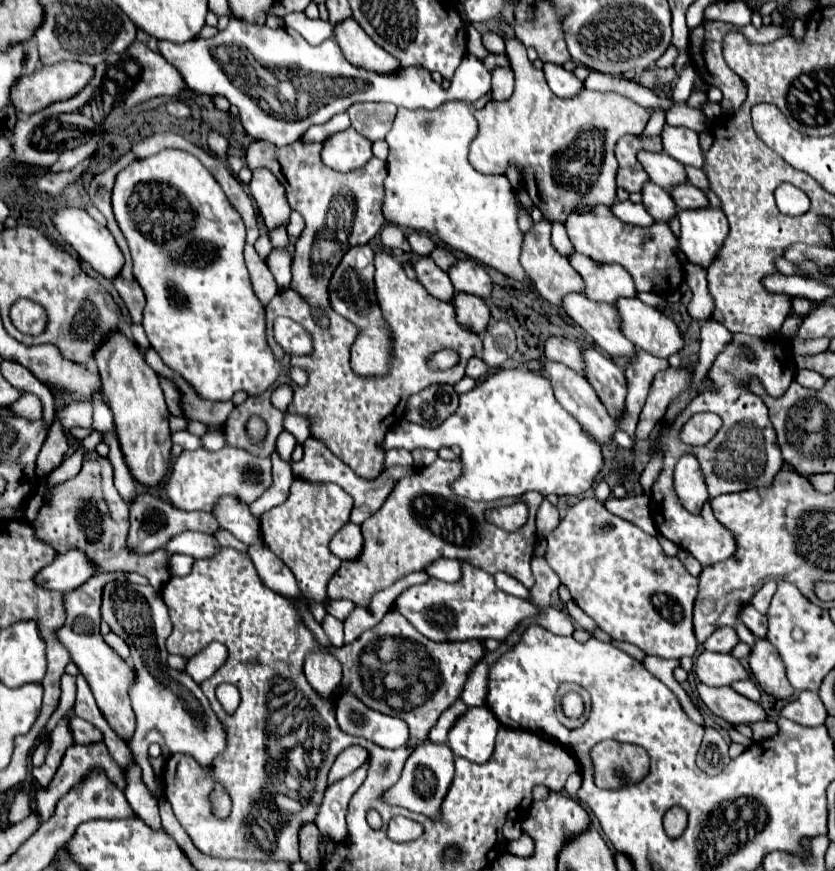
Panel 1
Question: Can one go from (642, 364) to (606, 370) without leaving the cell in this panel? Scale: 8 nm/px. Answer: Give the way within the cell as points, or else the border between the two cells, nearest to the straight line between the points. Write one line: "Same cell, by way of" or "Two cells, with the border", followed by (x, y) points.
Two cells, with the border (616, 422), (623, 417), (623, 413), (625, 412), (625, 401), (627, 396), (627, 380), (625, 377), (625, 371)

